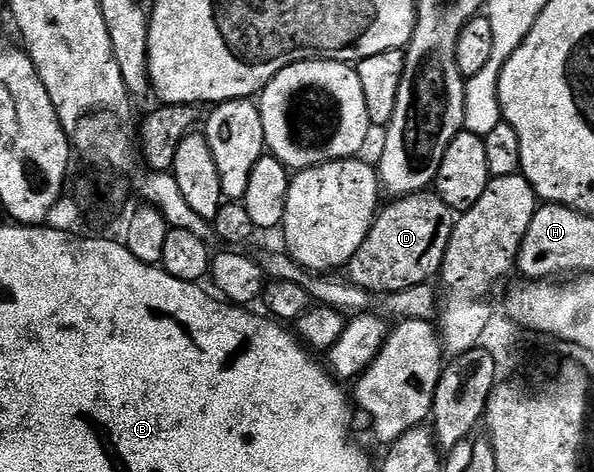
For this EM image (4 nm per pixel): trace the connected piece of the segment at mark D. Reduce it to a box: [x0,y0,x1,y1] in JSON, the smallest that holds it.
[346,190,456,294]

